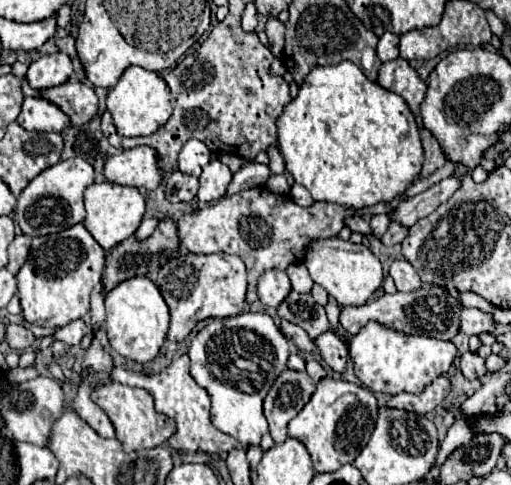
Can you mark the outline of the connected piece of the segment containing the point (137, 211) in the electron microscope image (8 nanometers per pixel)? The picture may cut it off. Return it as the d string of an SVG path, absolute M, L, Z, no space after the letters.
M103 181L103 183L93 183L85 189L85 209L87 209L87 217L83 221L85 229L105 251L111 251L115 245L131 237L141 225L145 213L145 197L135 187L123 187Z

